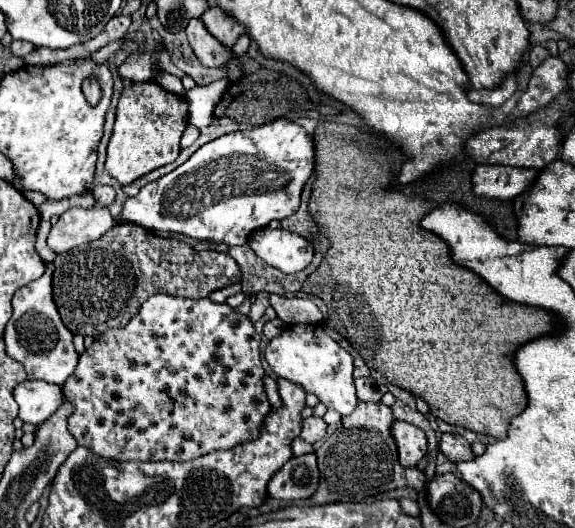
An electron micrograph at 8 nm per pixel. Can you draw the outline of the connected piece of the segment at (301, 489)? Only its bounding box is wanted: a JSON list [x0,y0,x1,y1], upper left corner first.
[269,454,319,500]

